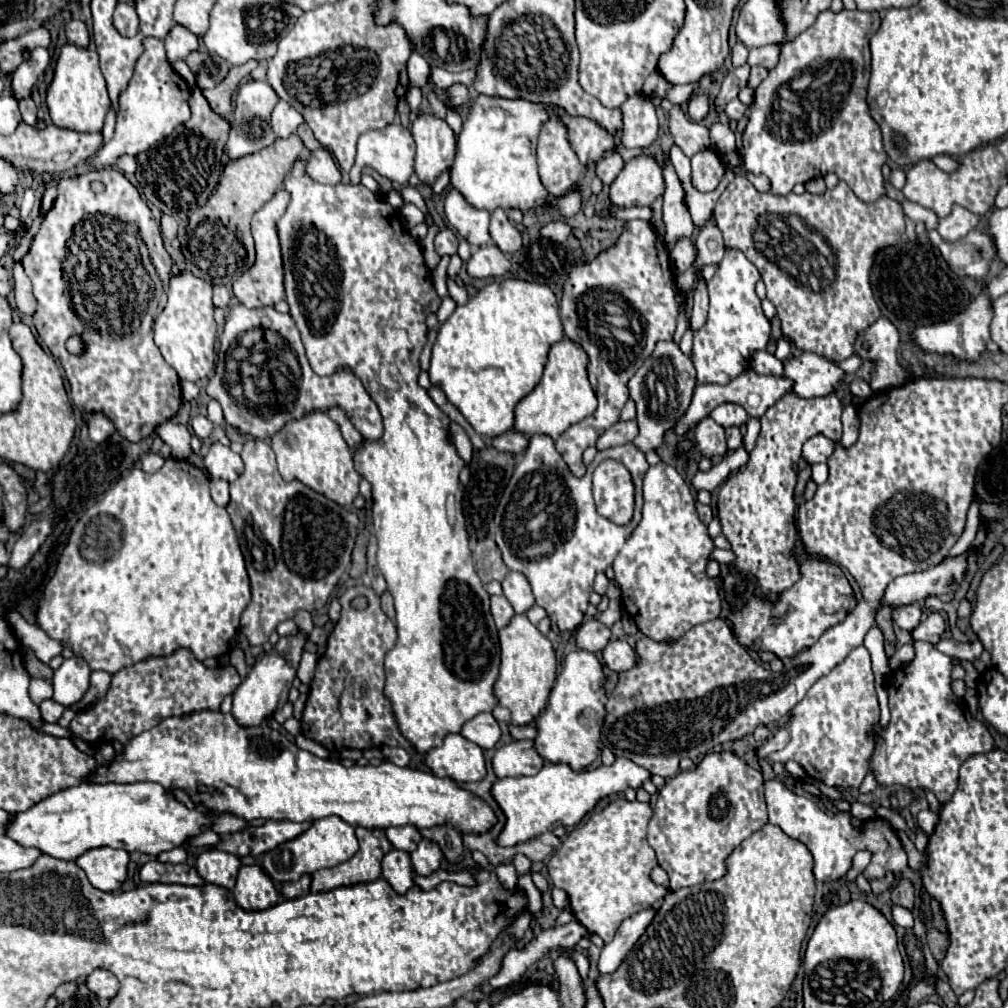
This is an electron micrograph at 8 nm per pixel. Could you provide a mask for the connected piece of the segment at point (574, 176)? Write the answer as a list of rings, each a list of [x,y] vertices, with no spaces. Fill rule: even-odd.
[[[549,120],[541,130],[537,164],[541,182],[553,196],[561,196],[583,176],[583,166],[567,142],[567,128],[557,120]]]

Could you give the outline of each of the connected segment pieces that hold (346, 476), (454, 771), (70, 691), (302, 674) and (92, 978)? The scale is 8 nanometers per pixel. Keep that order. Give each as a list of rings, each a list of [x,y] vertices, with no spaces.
[[[309,412],[299,420],[287,422],[273,438],[273,452],[277,454],[277,466],[283,480],[301,480],[315,492],[335,500],[341,506],[351,506],[359,494],[359,480],[353,466],[353,454],[341,436],[339,426],[325,412]]]
[[[449,734],[443,746],[431,748],[425,754],[425,764],[435,776],[455,782],[477,782],[487,774],[483,750],[461,734]]]
[[[83,658],[65,660],[53,676],[53,700],[65,708],[77,704],[89,690],[89,678],[91,670]]]
[[[305,652],[303,658],[301,658],[301,664],[299,664],[299,670],[297,670],[297,678],[303,682],[303,684],[311,684],[313,680],[313,674],[315,674],[315,668],[317,668],[317,662],[319,662],[319,654],[311,654],[311,652]]]
[[[97,968],[93,970],[89,976],[87,976],[87,988],[91,992],[95,992],[97,996],[103,996],[103,998],[113,998],[119,990],[119,982],[117,978],[109,972],[109,970],[103,970],[103,968]]]

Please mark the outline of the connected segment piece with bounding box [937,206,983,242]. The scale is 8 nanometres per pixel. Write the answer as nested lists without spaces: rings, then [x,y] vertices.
[[[955,206],[953,212],[951,212],[951,216],[939,220],[937,232],[943,236],[943,240],[955,242],[955,240],[963,238],[969,230],[973,230],[981,222],[981,218],[983,216],[973,214],[967,208],[963,208],[963,206]]]

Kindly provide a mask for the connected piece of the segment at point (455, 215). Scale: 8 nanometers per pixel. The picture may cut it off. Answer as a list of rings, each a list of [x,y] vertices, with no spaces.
[[[451,190],[445,198],[445,214],[449,224],[469,240],[471,246],[483,246],[491,240],[489,234],[489,218],[491,214],[487,210],[477,210],[463,200],[463,194],[459,190]]]

